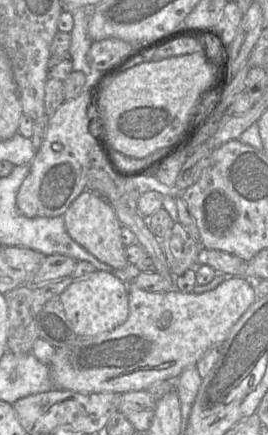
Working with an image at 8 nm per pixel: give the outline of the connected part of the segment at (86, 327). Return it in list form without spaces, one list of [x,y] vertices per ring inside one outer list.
[[[96,270],[75,279],[60,295],[65,315],[78,337],[95,336],[123,324],[129,314],[128,286],[109,272]]]

